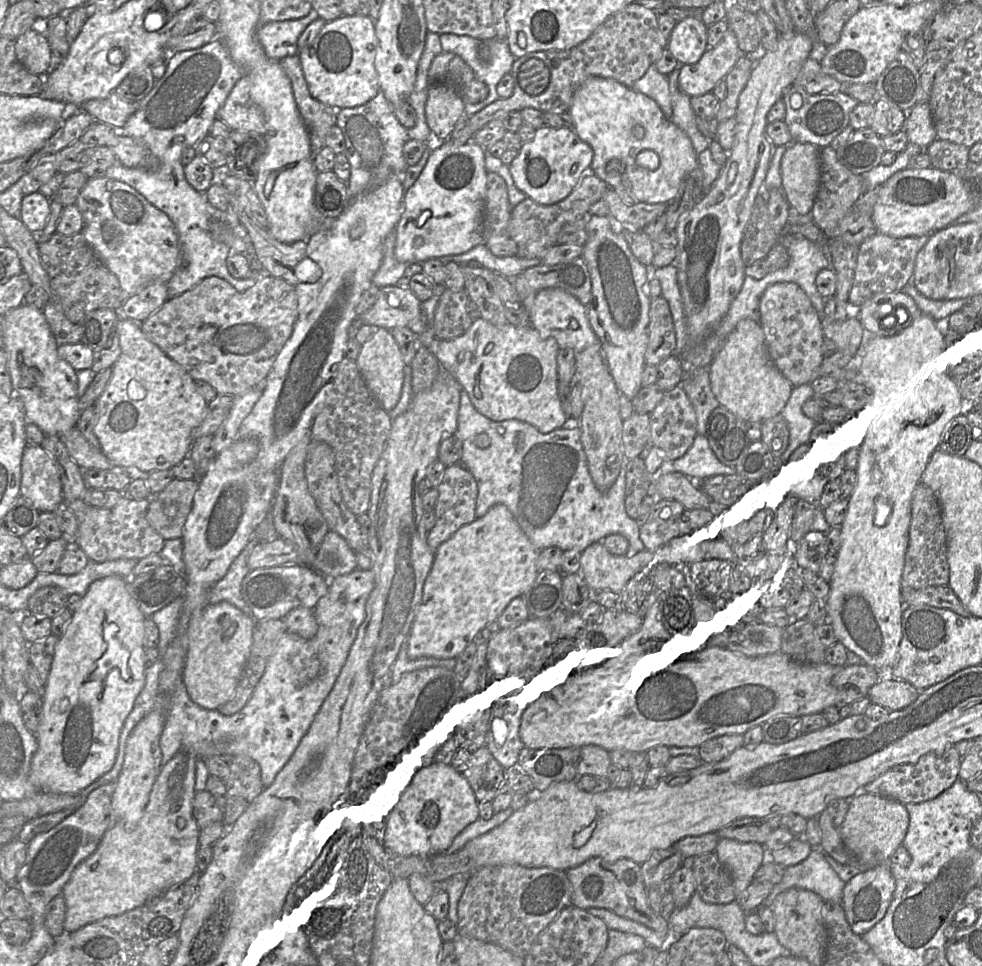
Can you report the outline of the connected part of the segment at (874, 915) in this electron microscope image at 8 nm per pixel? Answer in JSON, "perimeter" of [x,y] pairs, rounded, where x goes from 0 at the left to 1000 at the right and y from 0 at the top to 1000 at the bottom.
{"perimeter":[[[898,893],[875,903],[858,919],[857,938],[867,963],[878,969],[902,946],[912,919],[911,909],[904,893]]]}

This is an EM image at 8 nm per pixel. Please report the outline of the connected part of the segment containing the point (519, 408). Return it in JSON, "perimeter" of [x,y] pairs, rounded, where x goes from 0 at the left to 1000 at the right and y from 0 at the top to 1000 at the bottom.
{"perimeter":[[[488,328],[470,348],[459,352],[442,350],[435,360],[476,406],[484,423],[495,433],[509,437],[529,435],[557,449],[572,443],[578,431],[574,428],[568,410],[567,366],[569,357],[564,350],[553,351],[541,336],[525,339],[520,334],[504,337]]]}

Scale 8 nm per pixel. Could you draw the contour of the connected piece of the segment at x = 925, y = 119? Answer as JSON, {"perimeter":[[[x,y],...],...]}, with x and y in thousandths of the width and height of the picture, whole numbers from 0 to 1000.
{"perimeter":[[[935,106],[922,116],[923,137],[927,149],[933,149],[944,157],[944,152],[954,143],[945,106]]]}

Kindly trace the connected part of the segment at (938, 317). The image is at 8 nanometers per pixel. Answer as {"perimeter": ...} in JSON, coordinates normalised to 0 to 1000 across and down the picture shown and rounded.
{"perimeter":[[[929,288],[918,300],[926,305],[939,324],[950,329],[956,336],[965,333],[965,328],[984,315],[984,308],[969,311],[950,311],[940,306],[932,297]]]}

